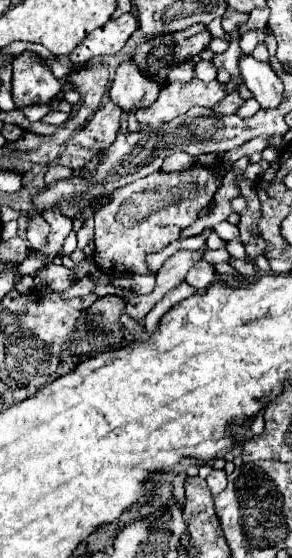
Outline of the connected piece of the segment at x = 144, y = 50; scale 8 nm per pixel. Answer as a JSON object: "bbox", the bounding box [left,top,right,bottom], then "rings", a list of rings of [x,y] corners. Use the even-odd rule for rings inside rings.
{"bbox":[133,24,211,84],"rings":[[[195,24],[183,32],[163,34],[157,38],[149,38],[139,44],[133,54],[133,62],[141,70],[141,74],[149,76],[149,80],[163,84],[167,72],[193,56],[205,50],[211,42],[211,34],[203,24]]]}

